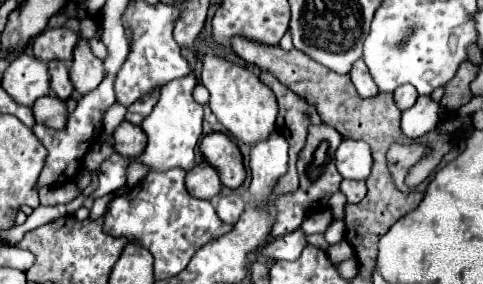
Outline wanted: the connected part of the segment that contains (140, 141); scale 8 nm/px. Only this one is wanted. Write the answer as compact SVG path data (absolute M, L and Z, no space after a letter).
M126 120L114 130L112 140L114 140L114 150L128 158L140 156L140 152L144 150L144 144L146 144L144 130L136 124L126 122Z

